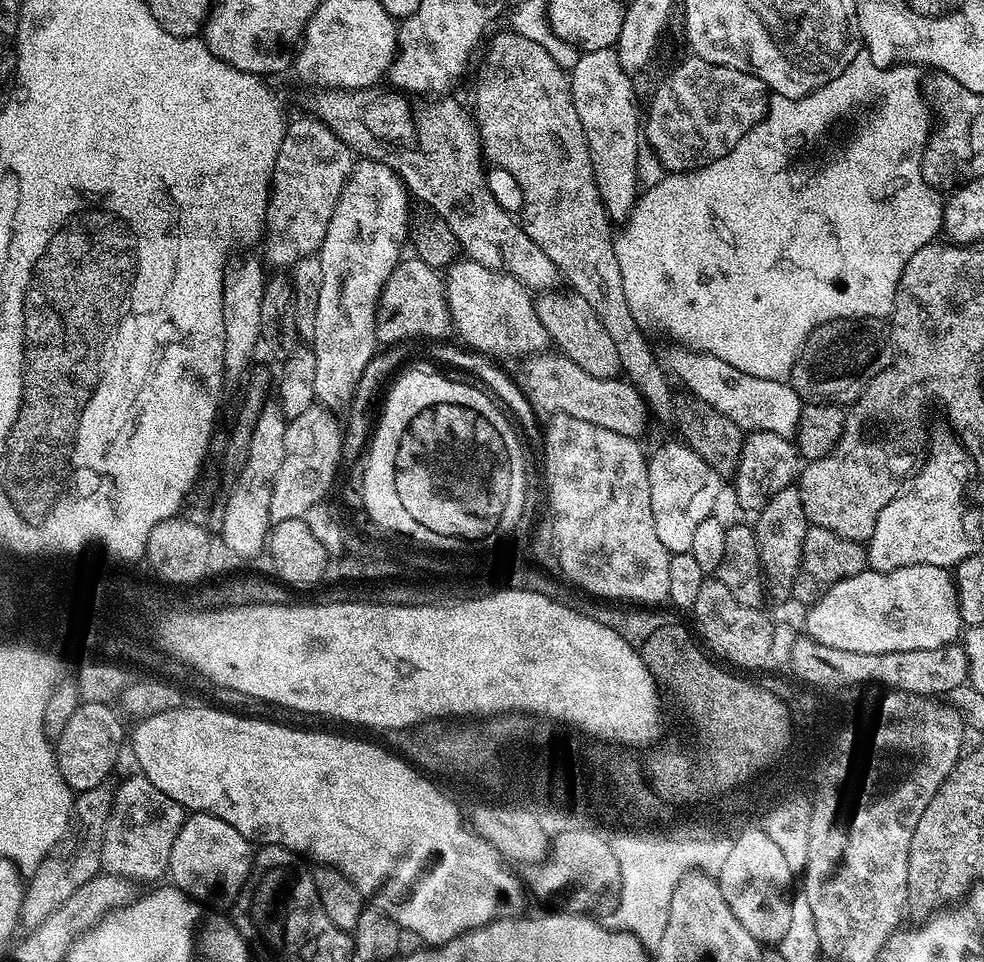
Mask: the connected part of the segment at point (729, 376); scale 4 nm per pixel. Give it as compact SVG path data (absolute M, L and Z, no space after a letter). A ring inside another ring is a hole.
M675 342L667 346L669 348L658 356L661 368L669 377L677 376L688 387L685 389L702 402L706 402L708 408L730 418L730 422L734 422L734 426L738 426L746 434L769 432L789 438L795 437L802 401L791 383L770 378L754 378L754 374L746 374L738 370L738 366L730 366L730 362L722 362L722 358L714 358L710 354L697 352Z

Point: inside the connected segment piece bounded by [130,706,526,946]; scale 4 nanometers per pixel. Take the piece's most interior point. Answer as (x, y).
(353, 806)

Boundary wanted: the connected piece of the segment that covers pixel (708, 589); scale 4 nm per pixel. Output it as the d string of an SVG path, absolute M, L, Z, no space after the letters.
M710 576L704 580L696 597L692 615L707 642L705 645L711 648L709 651L716 652L719 659L725 659L722 659L725 663L730 662L740 668L754 670L762 667L768 658L771 659L775 625L773 619L770 620L760 608L743 605L716 577Z

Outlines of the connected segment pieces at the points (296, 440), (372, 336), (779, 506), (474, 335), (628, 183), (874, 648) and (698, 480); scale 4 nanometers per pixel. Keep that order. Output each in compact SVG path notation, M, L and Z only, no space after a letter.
M317 406L306 414L288 421L286 455L282 458L282 467L276 472L274 490L270 496L270 518L273 522L286 518L302 518L310 506L321 503L324 496L336 484L336 467L341 467L342 424L336 421L331 411Z
M361 159L359 163L353 167L352 175L348 177L346 186L342 190L342 194L338 198L338 206L334 206L334 214L330 218L330 226L326 226L326 238L322 242L318 257L322 264L322 290L318 295L317 314L314 321L314 336L310 341L310 347L314 358L318 362L318 371L314 377L314 394L317 401L325 409L336 410L339 404L342 406L347 405L353 396L356 384L359 379L362 378L362 372L366 370L367 363L370 362L372 356L378 351L378 345L376 342L376 303L380 300L382 290L386 286L386 282L390 278L390 274L395 270L397 264L402 259L402 253L404 246L406 248L406 241L409 239L408 223L410 219L410 209L408 210L408 200L410 201L410 193L405 188L398 177L394 174L394 170L390 170L390 166L382 166L378 162L373 160Z
M793 486L772 495L764 507L759 509L757 516L754 530L765 583L776 593L787 595L799 577L802 542L805 541L806 530L810 527L799 489Z
M467 258L454 261L444 277L453 329L467 349L500 358L496 356L535 355L549 347L548 334L537 320L533 297L520 280L507 272L490 270Z
M613 47L583 52L581 62L570 70L572 101L586 134L595 182L611 219L627 219L640 193L638 186L638 138L642 124L629 72L622 70L619 51Z
M919 564L918 566L906 566L889 572L865 570L854 574L850 578L842 578L838 582L831 584L830 587L823 589L811 601L810 607L812 609L804 616L803 631L806 635L814 642L822 642L822 646L834 646L834 650L854 650L854 654L886 654L894 650L934 650L947 644L955 644L962 636L962 621L958 610L958 602L956 601L956 581L949 569L939 568L938 566Z
M673 438L669 444L660 444L648 456L648 481L652 489L650 490L650 510L654 510L654 526L658 530L658 538L662 538L662 546L666 546L666 550L671 553L691 552L694 546L694 533L698 525L702 523L708 516L713 515L717 511L716 499L720 496L720 484L722 478L714 471L706 462L702 462L702 458L698 454L694 454L694 450L690 450L687 444L679 439Z

